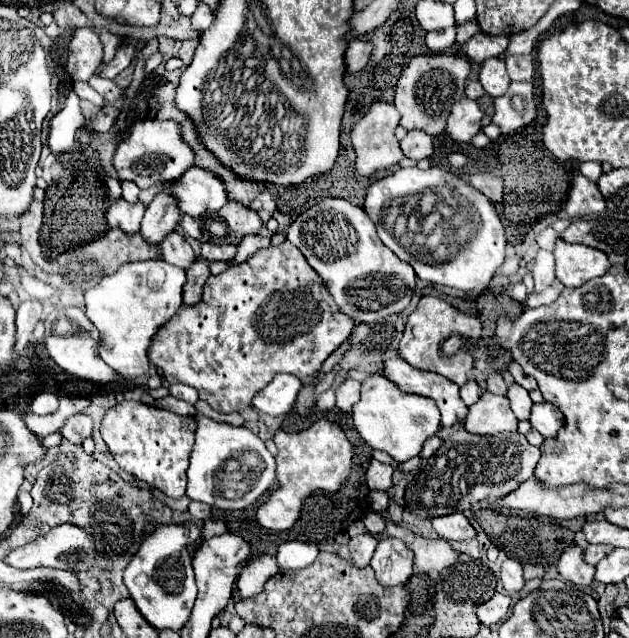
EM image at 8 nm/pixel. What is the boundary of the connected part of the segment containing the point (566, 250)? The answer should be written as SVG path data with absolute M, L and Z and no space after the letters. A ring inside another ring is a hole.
M561 239L555 245L555 259L557 259L557 279L565 287L581 287L583 283L601 277L611 267L607 255L603 251L595 251L583 245L563 243Z

